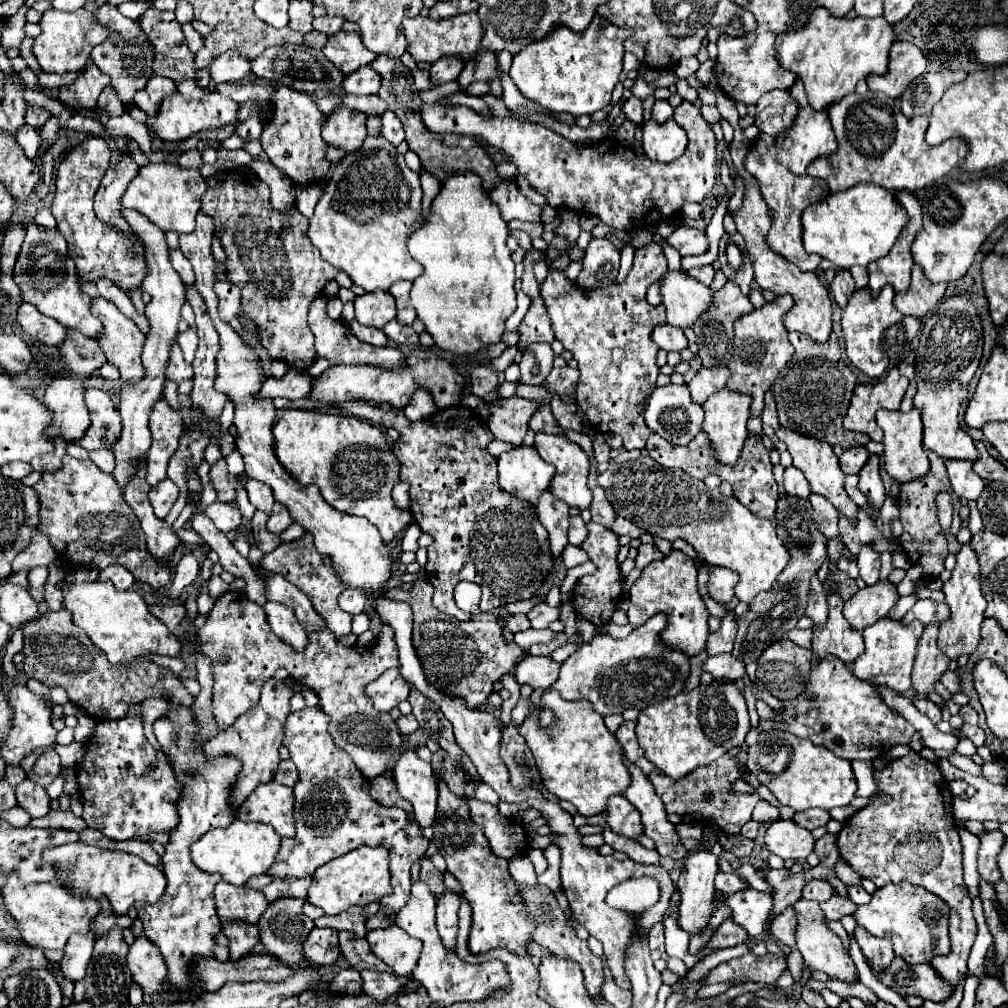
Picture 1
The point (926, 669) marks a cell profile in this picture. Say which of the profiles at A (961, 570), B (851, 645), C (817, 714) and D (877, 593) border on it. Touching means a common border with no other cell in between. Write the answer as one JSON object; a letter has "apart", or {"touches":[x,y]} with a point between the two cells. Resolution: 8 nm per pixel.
{"A":{"touches":[938,647]},"B":"apart","C":"apart","D":"apart"}

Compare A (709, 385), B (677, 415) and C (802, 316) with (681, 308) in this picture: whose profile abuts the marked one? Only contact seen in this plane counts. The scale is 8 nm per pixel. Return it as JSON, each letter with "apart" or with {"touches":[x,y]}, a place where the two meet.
{"A":"apart","B":"apart","C":"apart"}

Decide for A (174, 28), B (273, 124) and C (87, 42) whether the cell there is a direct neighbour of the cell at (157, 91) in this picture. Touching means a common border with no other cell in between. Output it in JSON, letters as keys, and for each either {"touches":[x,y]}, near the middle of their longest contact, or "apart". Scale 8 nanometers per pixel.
{"A":{"touches":[165,77]},"B":"apart","C":"apart"}

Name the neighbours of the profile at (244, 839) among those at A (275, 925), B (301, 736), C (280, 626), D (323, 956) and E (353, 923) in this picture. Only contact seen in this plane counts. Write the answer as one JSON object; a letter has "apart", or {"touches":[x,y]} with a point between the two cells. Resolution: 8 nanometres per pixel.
{"A":"apart","B":{"touches":[276,856]},"C":"apart","D":"apart","E":"apart"}

